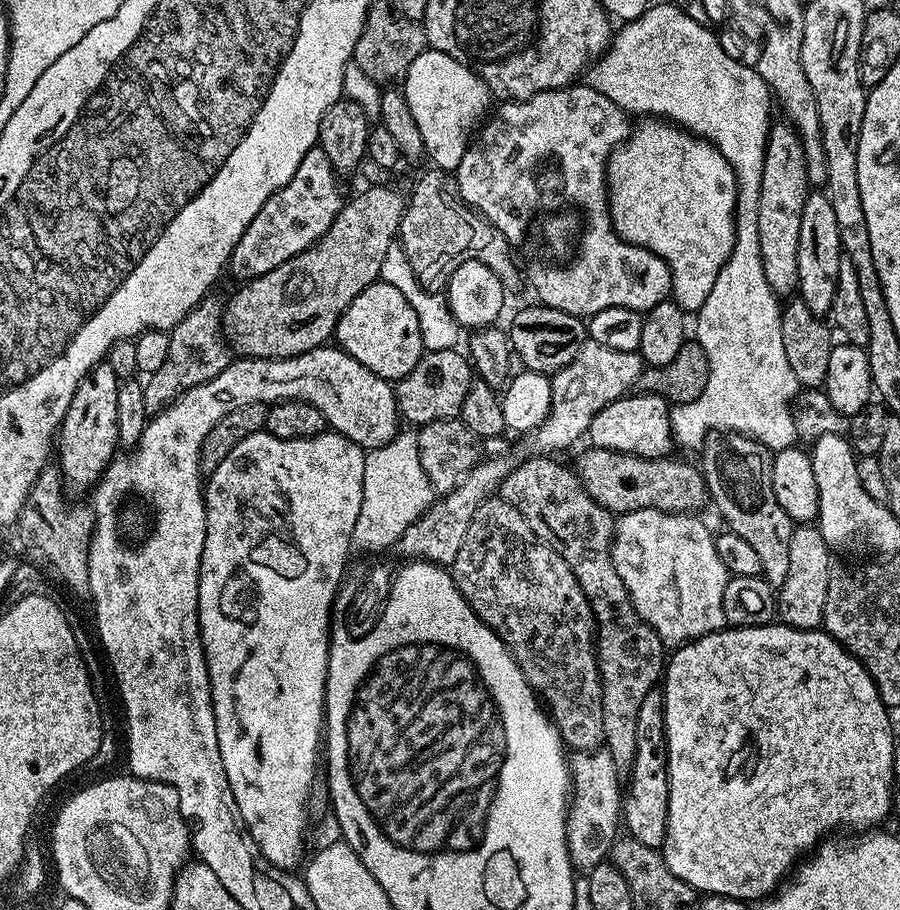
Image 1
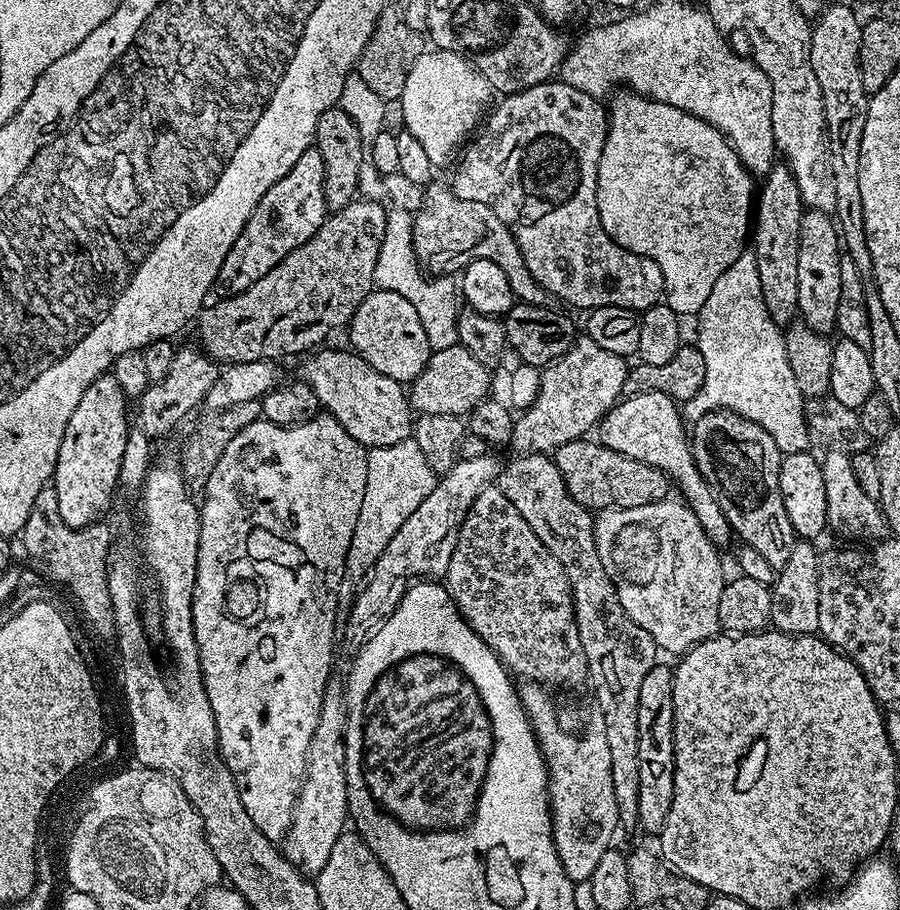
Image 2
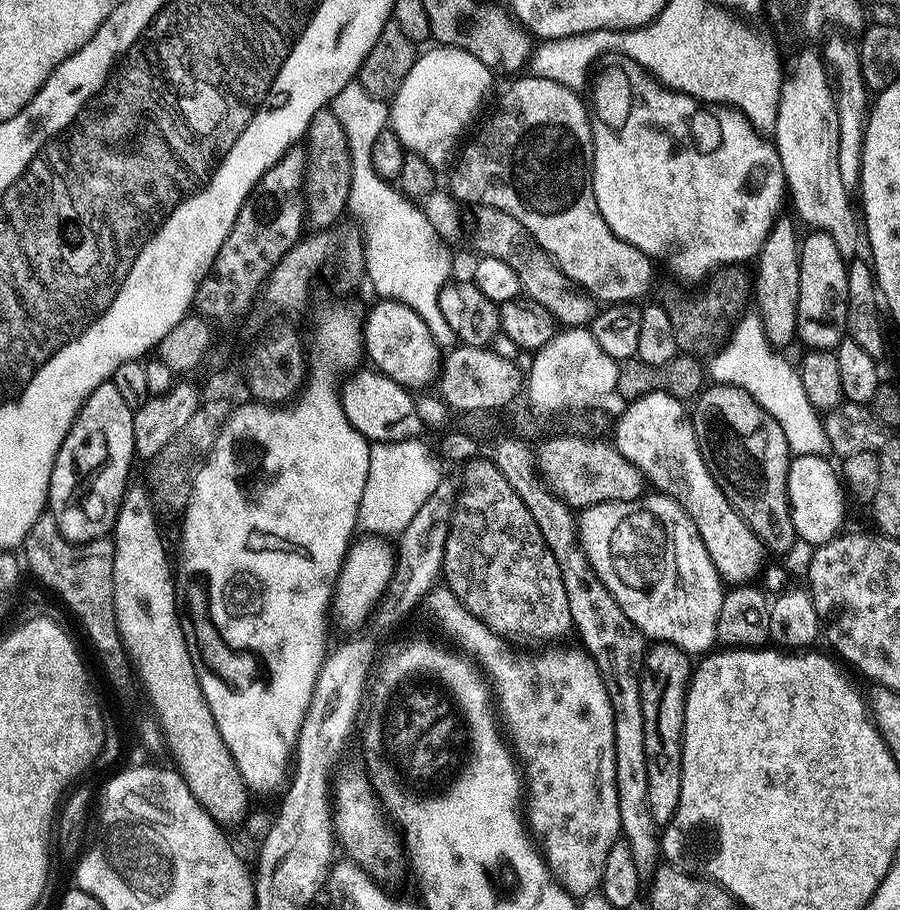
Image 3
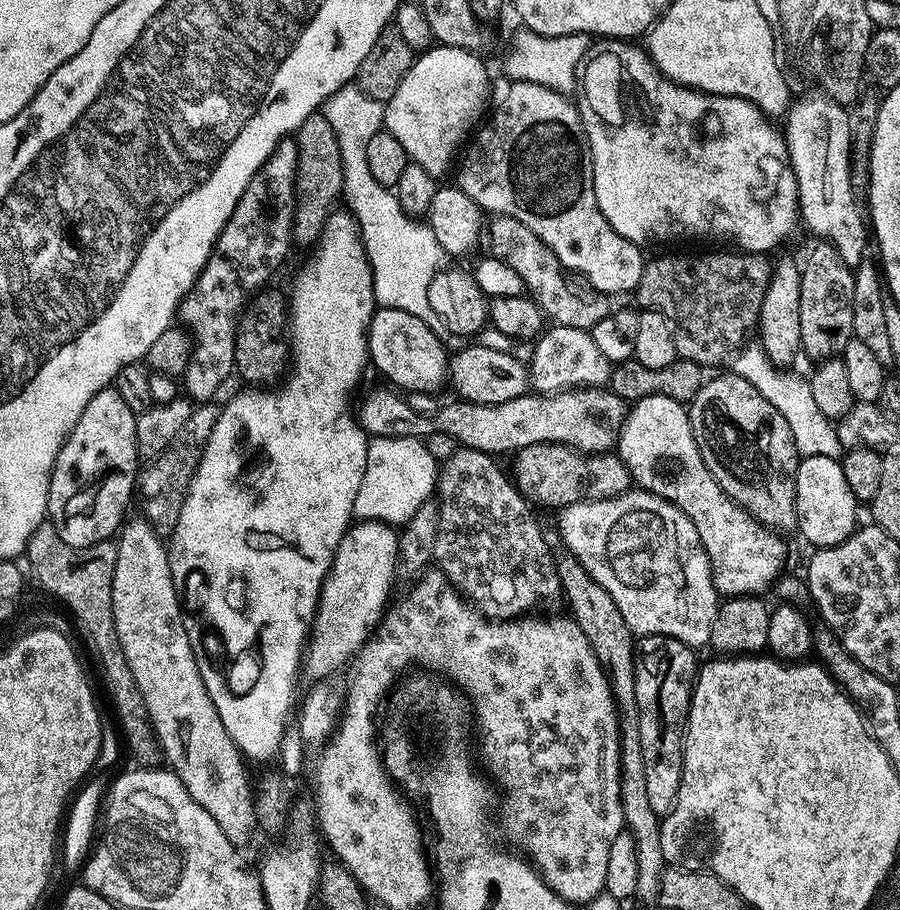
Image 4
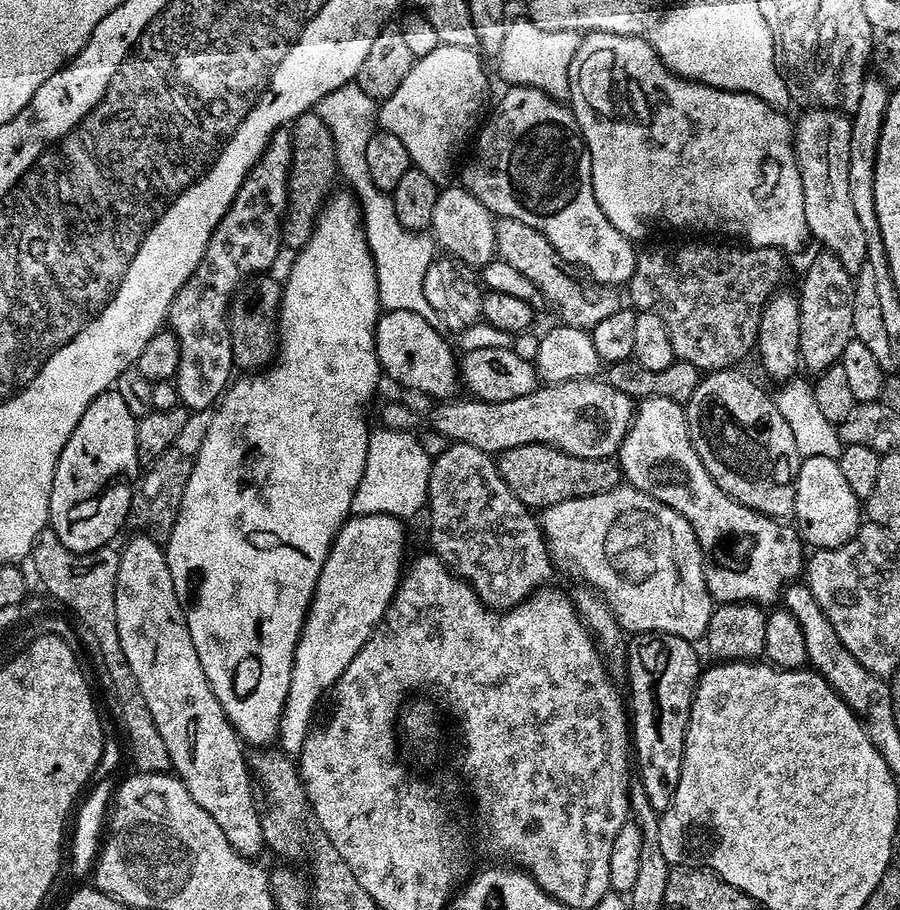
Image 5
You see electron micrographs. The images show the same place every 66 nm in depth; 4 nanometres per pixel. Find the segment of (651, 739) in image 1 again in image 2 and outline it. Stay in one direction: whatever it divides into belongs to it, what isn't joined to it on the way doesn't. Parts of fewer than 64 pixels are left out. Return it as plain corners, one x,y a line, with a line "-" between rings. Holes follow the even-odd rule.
668,667
664,672
655,672
651,669
650,674
642,681
642,694
638,694
638,828
639,831
649,832
652,838
659,837
660,831
666,826
666,818
670,818
670,806
674,802
674,682
672,681
673,669

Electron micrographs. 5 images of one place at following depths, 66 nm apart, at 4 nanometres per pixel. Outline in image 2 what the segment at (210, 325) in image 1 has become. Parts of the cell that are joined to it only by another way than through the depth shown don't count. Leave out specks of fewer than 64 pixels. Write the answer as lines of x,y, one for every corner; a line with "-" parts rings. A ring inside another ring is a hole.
177,347
170,370
166,378
154,380
134,404
134,424
149,438
164,436
172,431
186,416
190,415
199,404
203,405
208,398
210,386
221,374
217,361
205,354
199,347

